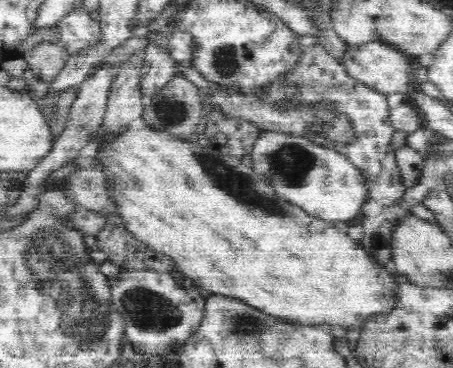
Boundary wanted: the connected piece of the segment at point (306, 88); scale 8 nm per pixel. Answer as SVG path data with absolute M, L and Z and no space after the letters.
M304 35L302 39L306 54L300 60L299 66L282 82L272 83L270 90L264 92L262 98L270 95L272 99L282 99L282 101L288 102L288 105L295 105L300 101L323 102L324 99L334 101L340 111L346 111L352 117L359 140L344 146L338 145L338 143L328 144L324 139L316 139L316 136L308 136L308 138L316 144L329 146L342 152L352 160L355 166L362 168L367 173L368 179L371 180L372 200L383 207L396 204L396 200L400 200L405 186L397 162L397 151L393 146L393 136L397 129L392 122L392 117L390 117L392 116L392 108L388 104L388 96L380 89L368 86L364 81L352 75L348 71L348 65L332 55L320 43L319 38Z

